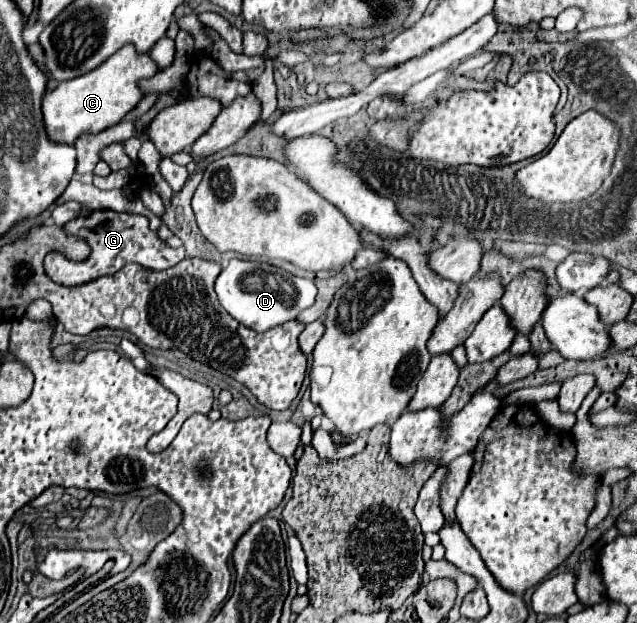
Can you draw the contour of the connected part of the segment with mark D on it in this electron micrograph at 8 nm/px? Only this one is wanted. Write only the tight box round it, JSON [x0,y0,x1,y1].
[215,259,317,331]

